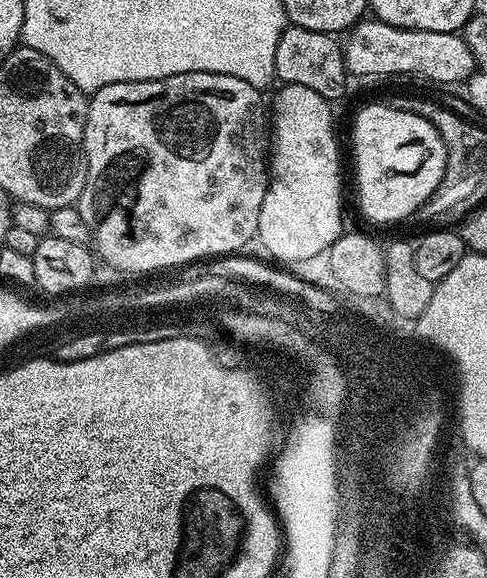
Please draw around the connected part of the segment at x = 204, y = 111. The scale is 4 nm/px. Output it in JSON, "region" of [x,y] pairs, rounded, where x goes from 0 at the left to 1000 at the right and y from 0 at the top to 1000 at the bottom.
{"region":[[[366,126],[366,128],[363,128],[363,130],[347,130],[347,131],[345,131],[345,133],[333,133],[333,135],[331,135],[331,137],[314,137],[314,138],[312,138],[312,140],[251,140],[251,142],[248,142],[248,144],[224,144],[224,151],[207,151],[207,152],[205,152],[205,154],[203,154],[203,156],[199,156],[199,157],[197,157],[197,159],[195,159],[195,161],[191,161],[191,163],[185,163],[185,168],[183,168],[183,180],[181,180],[181,183],[179,183],[179,211],[177,211],[177,213],[175,213],[175,234],[172,234],[172,235],[170,235],[170,266],[172,266],[172,268],[175,268],[175,270],[177,270],[177,272],[179,272],[179,308],[177,308],[177,310],[175,310],[175,324],[172,324],[172,325],[170,325],[170,329],[168,329],[168,330],[166,330],[166,337],[164,337],[164,339],[162,339],[162,346],[160,346],[160,349],[158,349],[158,360],[160,360],[160,363],[162,363],[162,370],[164,370],[164,372],[166,372],[166,379],[175,379],[175,393],[177,393],[177,394],[179,394],[179,401],[181,401],[181,405],[183,405],[183,417],[185,417],[185,422],[187,422],[187,424],[189,424],[189,426],[191,426],[191,431],[193,431],[193,436],[195,436],[195,438],[197,438],[197,439],[199,439],[199,445],[201,445],[201,450],[203,450],[203,452],[205,452],[205,453],[209,453],[209,457],[211,457],[211,452],[214,452],[214,455],[216,455],[216,457],[220,457],[220,458],[230,458],[230,462],[232,462],[232,464],[236,464],[236,465],[246,465],[246,469],[248,469],[248,471],[253,471],[253,472],[298,472],[298,474],[290,474],[290,476],[318,476],[318,474],[324,474],[324,472],[326,472],[326,471],[322,471],[322,469],[324,469],[324,465],[339,465],[339,467],[335,467],[335,469],[351,469],[351,467],[357,467],[357,465],[359,465],[359,464],[361,464],[361,462],[370,462],[370,460],[378,460],[378,458],[388,458],[388,457],[390,457],[390,455],[392,455],[392,453],[415,453],[415,452],[417,452],[417,450],[419,450],[419,448],[439,448],[439,446],[454,446],[454,445],[458,445],[458,443],[460,443],[460,441],[483,441],[483,439],[489,439],[489,438],[491,438],[491,436],[493,436],[493,433],[497,433],[497,431],[491,431],[491,429],[495,429],[495,427],[497,427],[497,424],[507,424],[507,422],[511,422],[511,420],[513,420],[513,417],[520,417],[520,412],[522,412],[522,410],[524,410],[524,408],[526,408],[526,405],[530,405],[530,400],[532,400],[532,381],[534,381],[534,379],[536,379],[536,351],[544,351],[544,330],[546,330],[546,329],[548,329],[548,315],[550,315],[550,311],[552,311],[552,189],[550,189],[550,183],[548,183],[548,189],[546,189],[546,185],[544,185],[544,183],[540,183],[540,168],[542,168],[542,163],[540,163],[540,161],[538,161],[538,159],[534,159],[534,156],[528,156],[528,154],[522,154],[522,152],[520,152],[520,151],[517,151],[517,149],[515,149],[515,147],[513,147],[513,145],[511,145],[511,144],[503,144],[503,137],[487,137],[487,135],[485,135],[485,133],[480,133],[480,131],[478,131],[478,130],[454,130],[454,128],[452,128],[452,126]]]}

